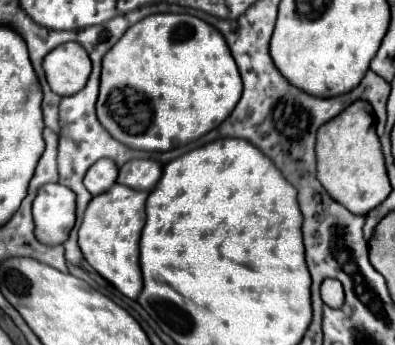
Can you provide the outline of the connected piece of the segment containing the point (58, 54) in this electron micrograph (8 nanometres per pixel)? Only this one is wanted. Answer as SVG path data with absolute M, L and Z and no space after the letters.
M66 42L44 58L44 72L50 88L60 96L72 96L86 86L92 64L78 42Z

